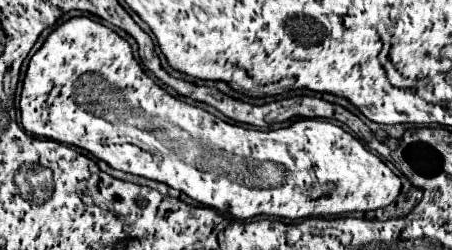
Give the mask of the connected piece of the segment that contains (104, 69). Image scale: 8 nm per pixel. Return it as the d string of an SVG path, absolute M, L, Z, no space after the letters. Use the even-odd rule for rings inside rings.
M67 20L53 30L45 44L33 54L23 90L21 124L27 132L83 148L115 170L163 182L187 194L191 200L227 212L237 220L261 214L301 220L309 216L377 210L391 204L401 192L401 180L385 166L385 162L371 154L355 136L329 120L297 120L291 126L277 130L253 130L229 124L171 96L145 74L141 64L133 58L127 40L95 20ZM53 86L71 90L73 104L63 110L53 110L53 120L45 120L45 128L35 128L43 118L43 108L47 106Z

